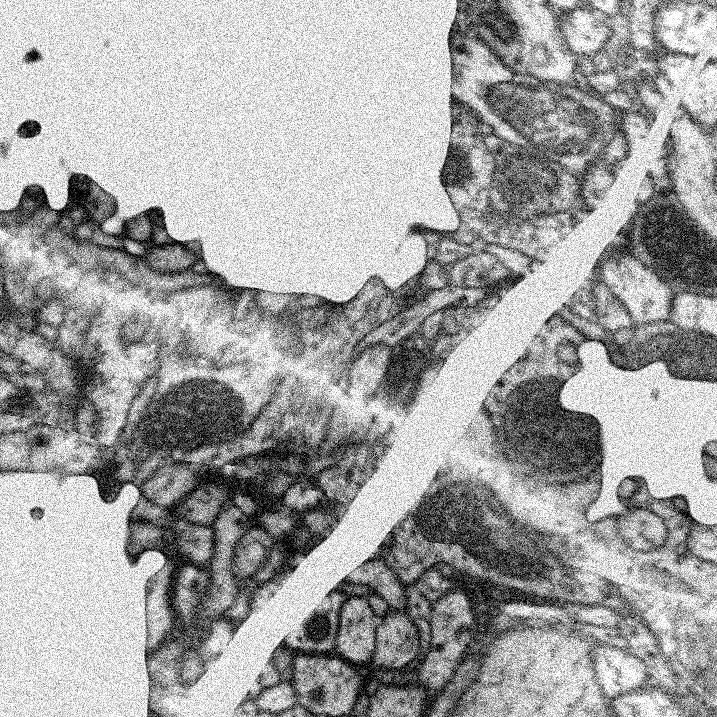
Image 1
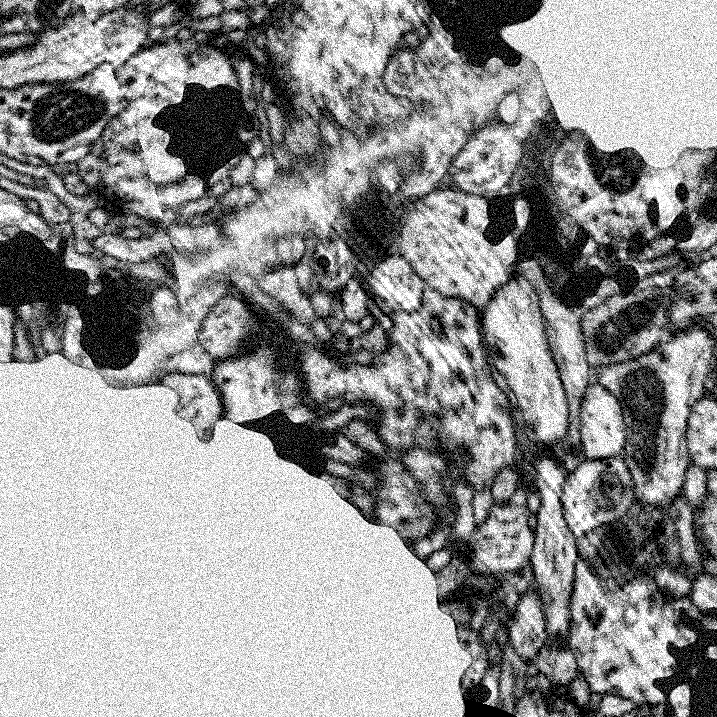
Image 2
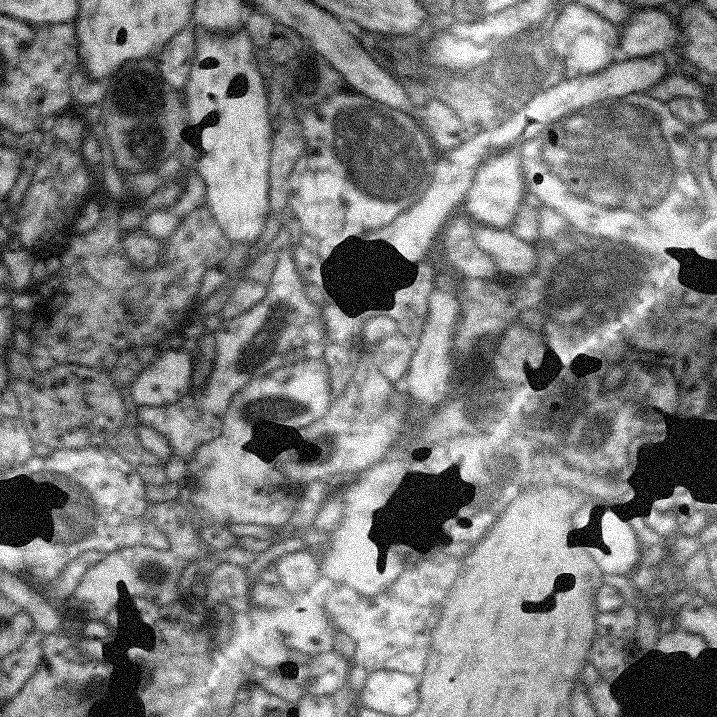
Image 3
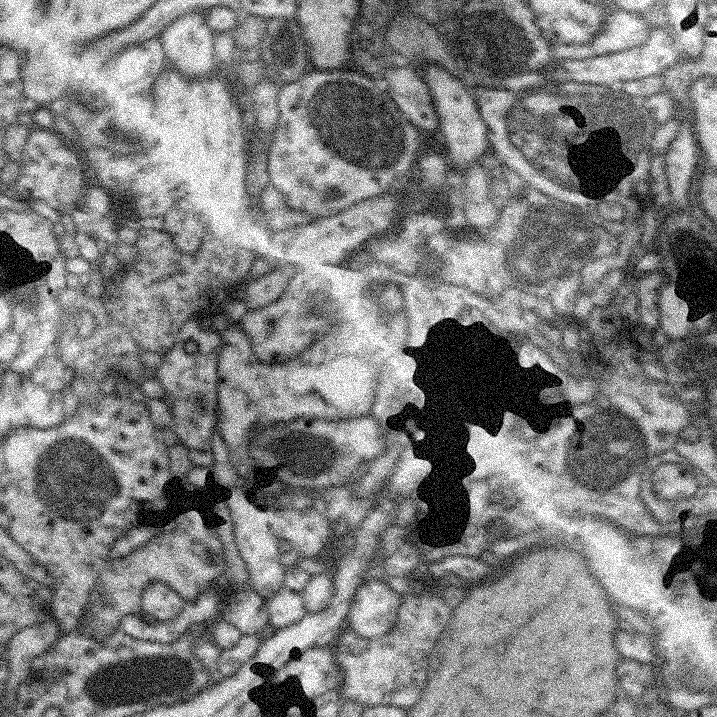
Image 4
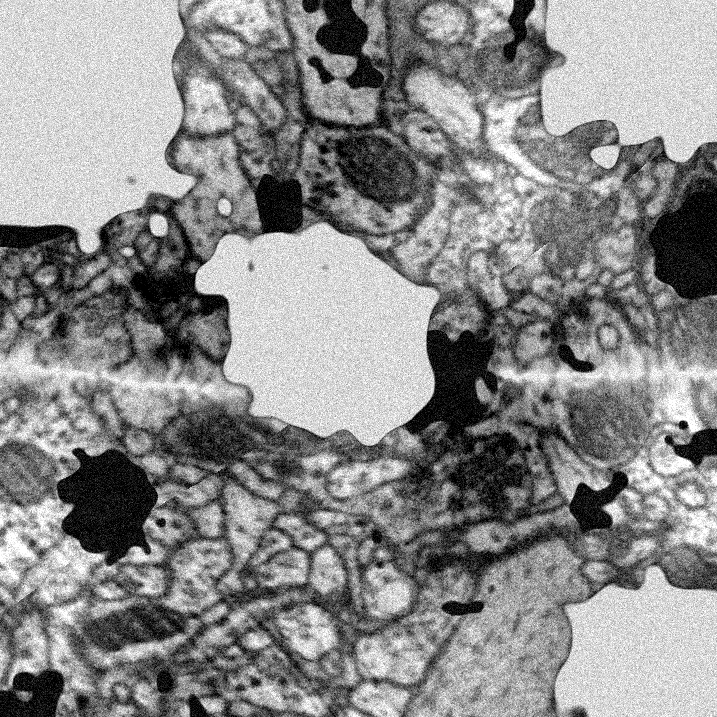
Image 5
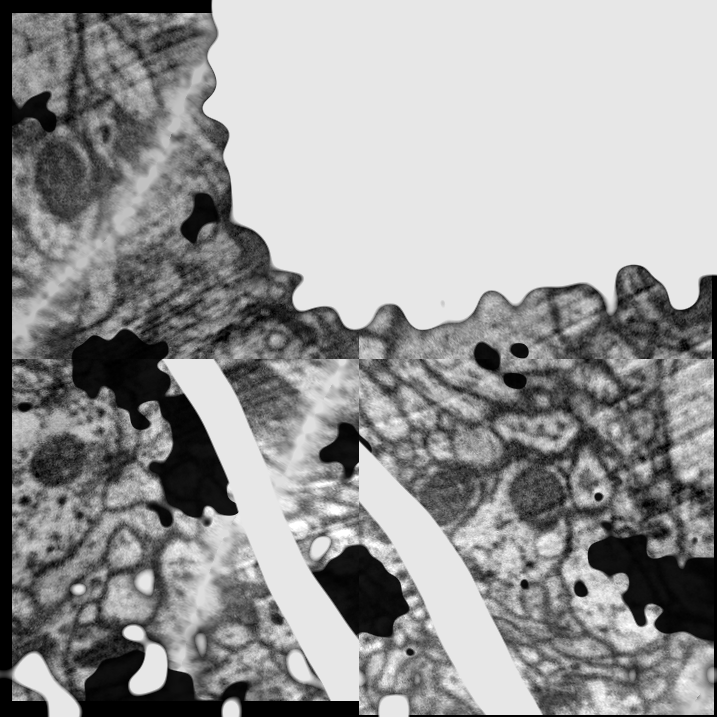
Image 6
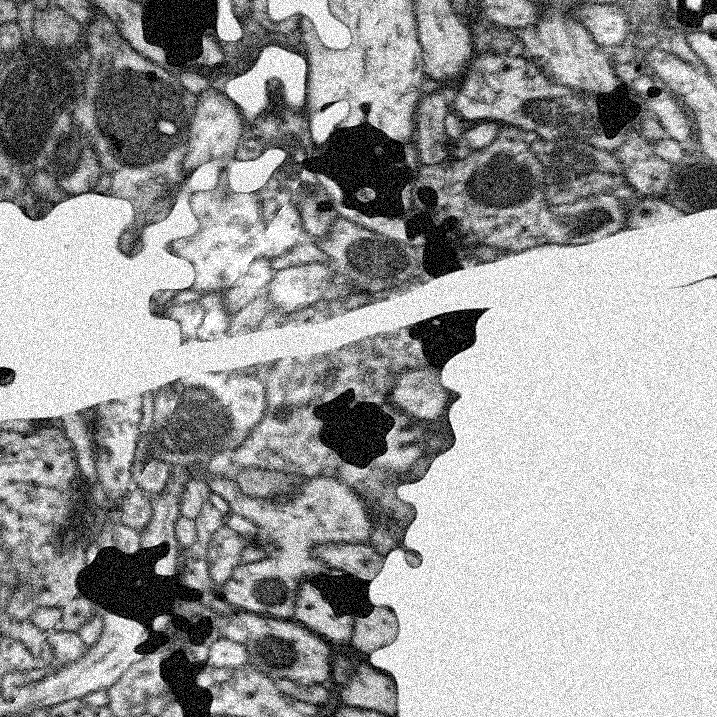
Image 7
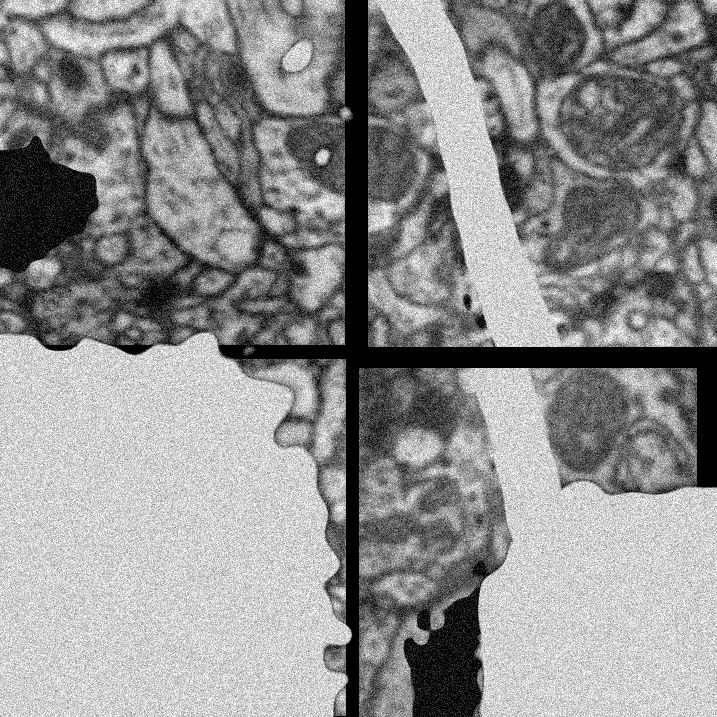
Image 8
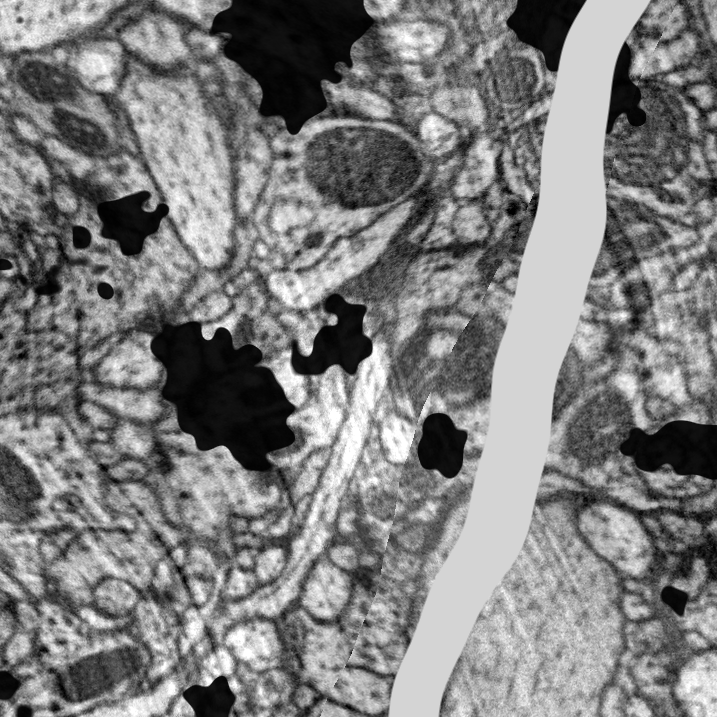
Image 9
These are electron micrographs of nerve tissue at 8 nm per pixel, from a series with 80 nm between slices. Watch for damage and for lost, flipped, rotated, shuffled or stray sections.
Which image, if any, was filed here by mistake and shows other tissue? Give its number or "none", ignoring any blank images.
2

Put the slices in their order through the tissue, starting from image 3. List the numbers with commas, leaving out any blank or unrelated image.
3, 9, 4, 8, 5, 6, 1, 7

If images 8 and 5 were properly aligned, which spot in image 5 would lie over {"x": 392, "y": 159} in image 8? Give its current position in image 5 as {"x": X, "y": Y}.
{"x": 401, "y": 165}

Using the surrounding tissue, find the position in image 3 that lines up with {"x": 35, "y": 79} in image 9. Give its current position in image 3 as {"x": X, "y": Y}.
{"x": 124, "y": 83}

